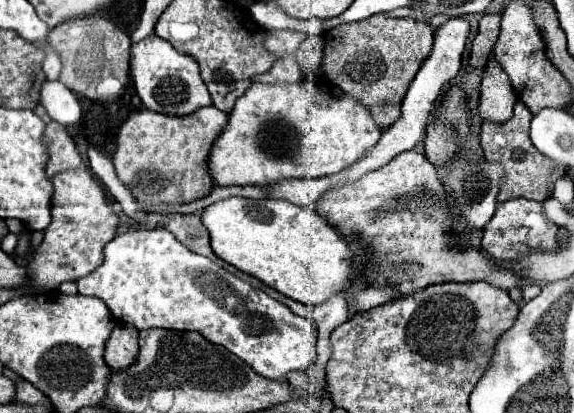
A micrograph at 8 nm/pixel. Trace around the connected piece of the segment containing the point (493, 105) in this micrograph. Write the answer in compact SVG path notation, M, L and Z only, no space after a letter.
M491 59L485 67L485 75L481 81L481 101L479 101L481 119L491 123L505 123L511 119L515 103L517 95L511 87L507 73L501 71L495 59Z

